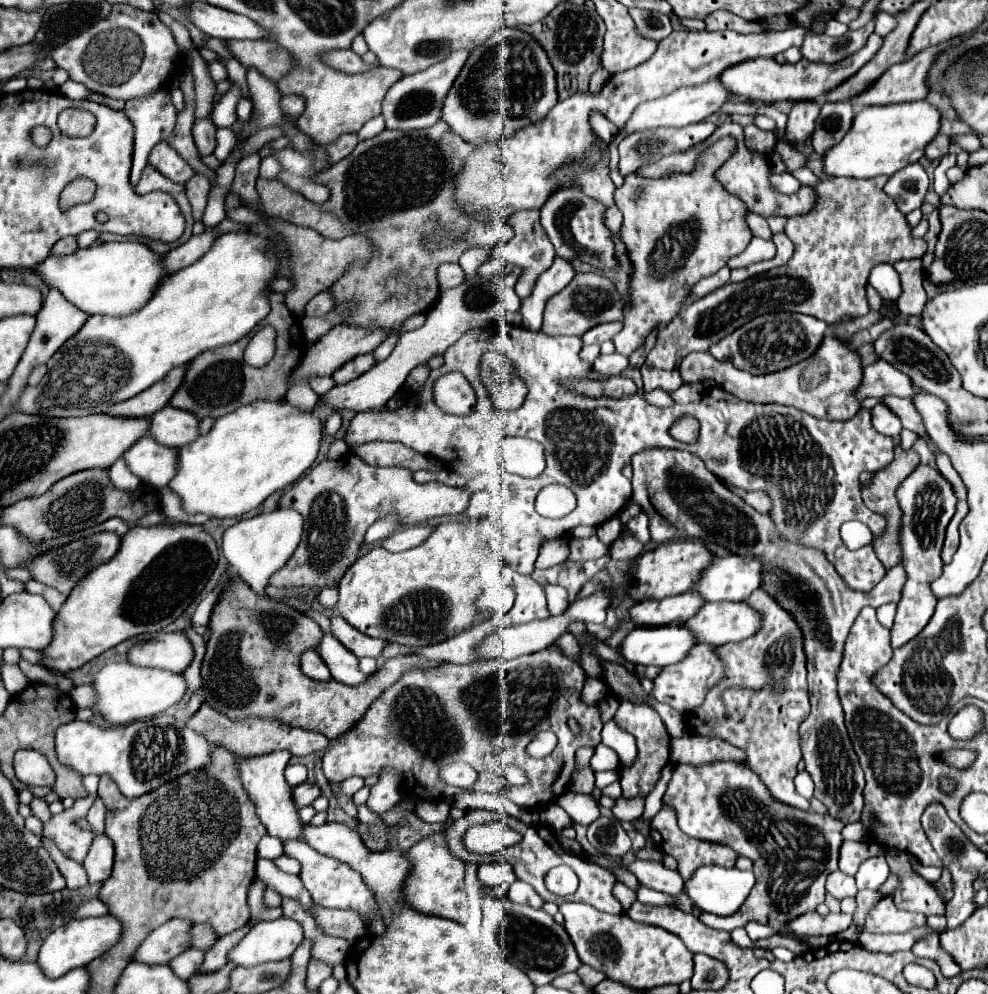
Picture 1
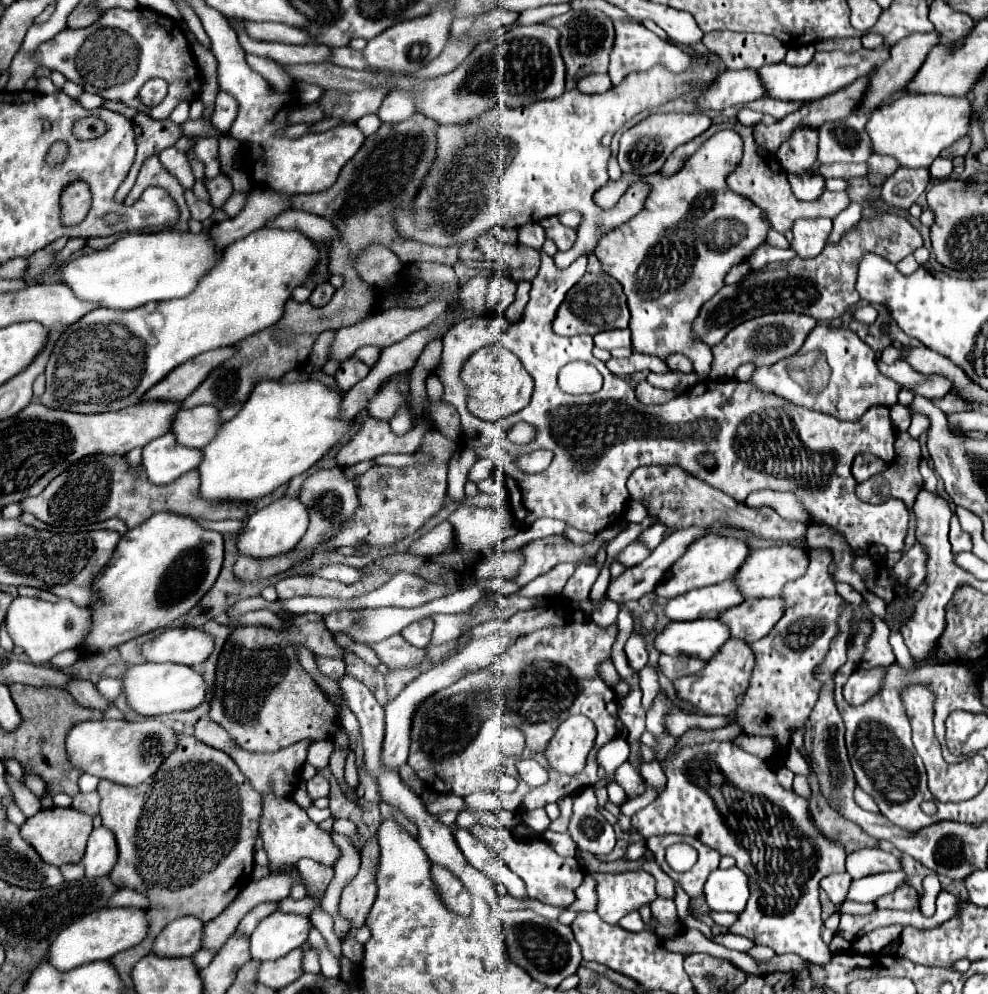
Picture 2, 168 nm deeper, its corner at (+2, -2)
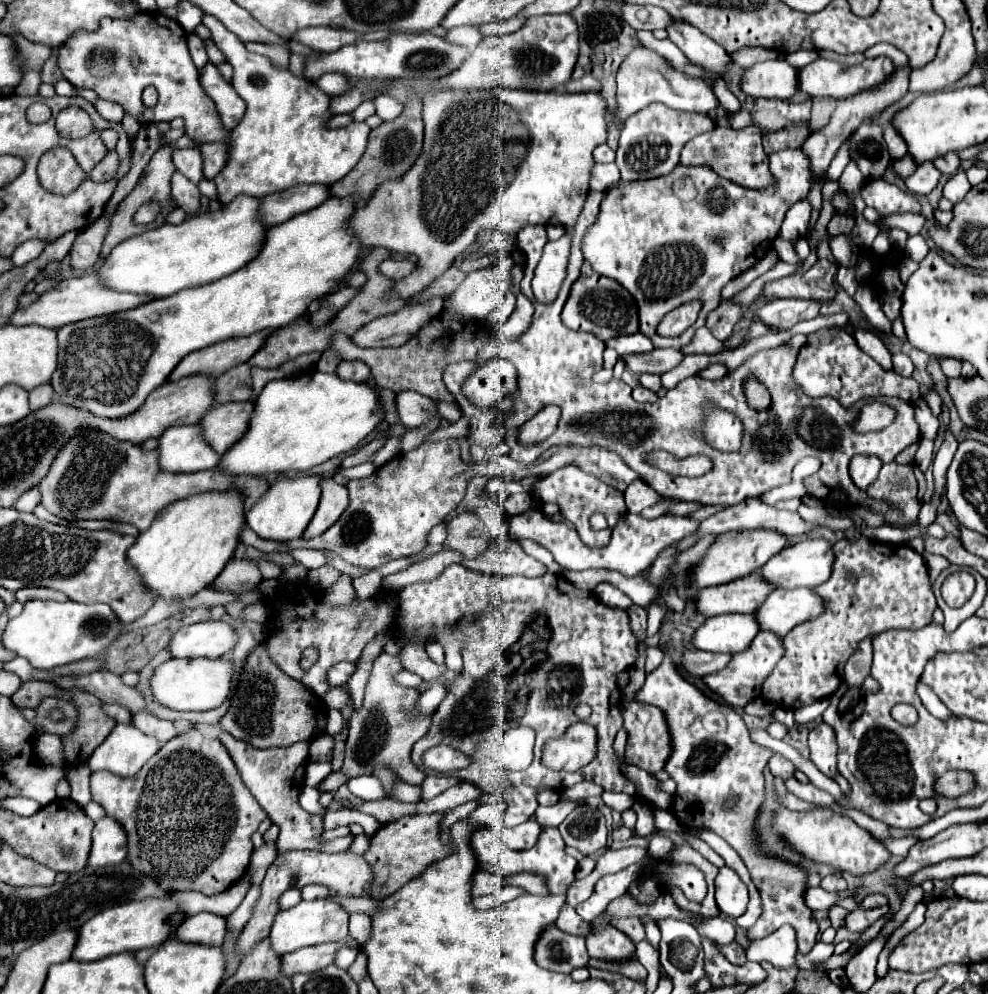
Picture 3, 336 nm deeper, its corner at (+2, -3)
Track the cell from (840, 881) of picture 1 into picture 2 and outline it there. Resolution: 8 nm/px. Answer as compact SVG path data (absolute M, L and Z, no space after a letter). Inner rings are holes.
M840 872L840 874L830 874L830 876L826 876L826 878L820 882L820 886L822 886L822 890L828 894L828 898L834 902L834 906L840 906L840 904L846 900L846 896L848 896L850 882L852 882L850 874Z

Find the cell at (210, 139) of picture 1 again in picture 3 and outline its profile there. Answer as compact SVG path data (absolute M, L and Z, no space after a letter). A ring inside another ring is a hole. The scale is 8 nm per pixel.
M204 143L200 145L202 151L202 159L204 159L204 177L206 179L214 179L226 165L226 143Z

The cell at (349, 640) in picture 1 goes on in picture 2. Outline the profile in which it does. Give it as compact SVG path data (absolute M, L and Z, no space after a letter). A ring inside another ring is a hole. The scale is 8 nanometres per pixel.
M394 634L382 642L370 644L370 648L376 652L382 664L388 668L408 668L408 666L418 666L426 652L422 648L416 648L408 644L400 634Z

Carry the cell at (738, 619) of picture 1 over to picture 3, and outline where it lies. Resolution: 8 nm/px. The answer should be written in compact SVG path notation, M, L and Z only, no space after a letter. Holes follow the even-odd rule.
M778 589L766 603L756 611L762 629L774 631L778 635L790 633L796 625L802 625L824 611L824 601L814 589Z

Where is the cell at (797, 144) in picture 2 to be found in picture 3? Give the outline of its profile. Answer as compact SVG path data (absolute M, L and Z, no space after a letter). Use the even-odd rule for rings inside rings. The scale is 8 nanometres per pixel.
M802 149L774 153L772 177L774 181L766 189L746 189L716 175L714 171L710 171L710 167L678 165L670 175L634 183L618 181L606 189L606 199L602 201L600 215L584 235L582 255L598 275L616 279L634 295L640 309L640 331L650 337L656 347L682 349L686 343L690 343L694 331L706 323L708 313L720 305L722 287L742 271L750 269L754 263L758 263L758 259L762 259L762 255L766 255L766 251L770 251L774 239L778 237L786 211L794 203L806 199L810 191L810 171L806 171ZM692 299L704 301L696 323L678 337L658 337L656 327L662 317Z

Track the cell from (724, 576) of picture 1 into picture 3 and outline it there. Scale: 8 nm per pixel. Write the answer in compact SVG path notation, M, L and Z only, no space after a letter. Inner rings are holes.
M802 539L786 547L786 551L780 551L778 555L774 555L774 559L770 559L766 567L762 567L762 575L766 575L768 579L774 579L778 587L818 587L830 579L832 565L834 565L834 549L830 541Z

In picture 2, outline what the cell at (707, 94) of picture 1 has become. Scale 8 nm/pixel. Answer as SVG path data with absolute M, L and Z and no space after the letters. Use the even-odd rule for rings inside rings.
M724 70L708 90L696 98L700 110L724 110L758 100L766 94L762 82L758 82L756 70Z

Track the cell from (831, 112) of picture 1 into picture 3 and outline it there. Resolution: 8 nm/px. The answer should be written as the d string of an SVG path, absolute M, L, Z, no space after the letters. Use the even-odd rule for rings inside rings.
M862 123L852 135L852 159L858 163L862 175L868 179L880 179L890 167L890 153L882 139L882 127L876 123Z

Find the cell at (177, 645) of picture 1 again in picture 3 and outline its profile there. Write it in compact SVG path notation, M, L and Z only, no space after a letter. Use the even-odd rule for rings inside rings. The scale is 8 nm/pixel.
M204 621L182 627L170 641L174 657L218 659L230 653L238 643L238 633L224 621Z

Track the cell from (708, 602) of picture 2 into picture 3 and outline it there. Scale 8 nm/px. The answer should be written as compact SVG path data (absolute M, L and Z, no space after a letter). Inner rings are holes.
M750 573L742 579L700 589L696 593L698 611L714 617L722 613L752 613L778 585L766 581L760 573Z

